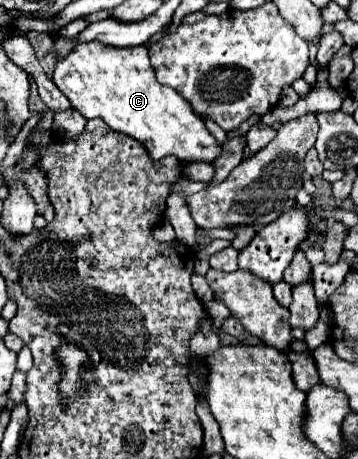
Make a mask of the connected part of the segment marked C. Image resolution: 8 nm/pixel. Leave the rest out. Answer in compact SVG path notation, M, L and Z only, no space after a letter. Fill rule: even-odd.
M86 41L78 43L56 63L52 81L86 119L100 117L112 131L134 137L148 149L152 159L176 155L188 161L214 161L222 147L216 145L204 121L192 115L188 103L184 103L176 91L156 83L150 67L144 45L120 49L100 41Z

